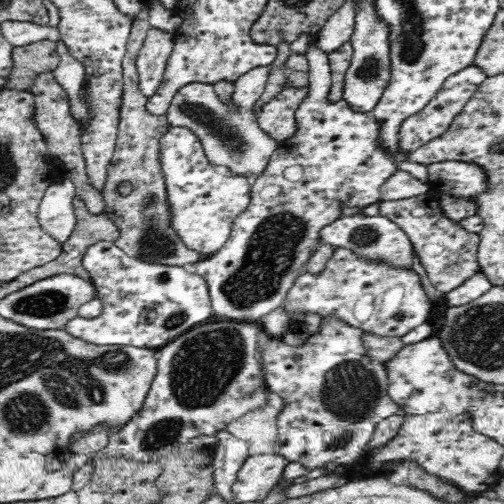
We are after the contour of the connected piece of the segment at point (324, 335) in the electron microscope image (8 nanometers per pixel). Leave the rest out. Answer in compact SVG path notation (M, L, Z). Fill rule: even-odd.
M322 318L322 324L320 324L320 330L316 334L310 334L306 337L299 346L292 346L284 342L284 340L277 338L271 338L268 343L265 344L263 351L261 352L262 370L264 371L265 385L269 392L276 392L280 398L284 400L285 408L282 413L277 417L277 439L276 445L278 446L278 455L286 458L290 463L299 463L307 469L314 469L316 467L327 467L327 472L344 473L346 476L354 479L356 477L365 477L361 475L366 462L366 452L370 449L368 447L371 441L372 435L374 435L378 422L393 416L400 414L400 406L391 400L388 395L389 380L388 373L386 373L386 367L375 358L372 358L367 352L364 343L362 343L363 331L359 328L354 328L349 324L346 324L343 320L337 318Z

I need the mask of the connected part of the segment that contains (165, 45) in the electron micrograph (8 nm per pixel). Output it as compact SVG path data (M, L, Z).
M150 28L135 65L139 76L139 89L146 98L156 94L162 84L163 74L173 52L176 34Z

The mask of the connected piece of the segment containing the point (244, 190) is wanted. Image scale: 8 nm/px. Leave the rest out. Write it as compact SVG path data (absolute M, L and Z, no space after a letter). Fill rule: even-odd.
M171 126L162 136L160 163L166 182L171 225L182 242L203 255L218 252L230 238L236 216L246 210L251 199L251 180L244 175L223 176L214 171L198 136L186 127Z

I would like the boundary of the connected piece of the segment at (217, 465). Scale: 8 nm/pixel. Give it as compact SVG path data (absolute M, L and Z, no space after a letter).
M228 430L219 431L214 438L214 490L224 501L233 502L231 488L236 482L238 471L250 457L249 447L247 442L232 436Z

